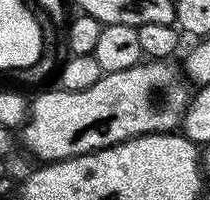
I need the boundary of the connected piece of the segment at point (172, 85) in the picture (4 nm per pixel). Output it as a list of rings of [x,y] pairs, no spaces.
[[[151,59],[136,64],[120,73],[104,73],[96,85],[79,91],[42,91],[29,104],[29,114],[20,128],[20,143],[27,147],[38,161],[55,163],[57,159],[71,159],[77,155],[91,155],[117,143],[135,139],[141,135],[165,135],[182,126],[182,118],[192,98],[192,84],[185,70],[174,61]]]

